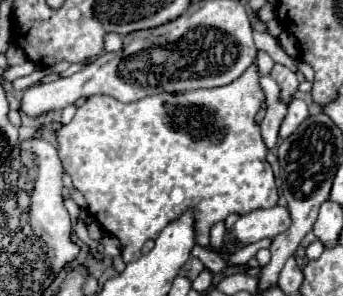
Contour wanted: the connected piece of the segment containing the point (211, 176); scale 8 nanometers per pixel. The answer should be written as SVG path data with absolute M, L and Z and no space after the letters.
M252 64L232 84L212 90L190 90L184 94L164 92L130 104L110 96L90 96L76 110L72 122L56 132L64 170L70 174L72 184L84 194L88 212L106 232L120 240L126 264L138 260L144 242L158 238L158 234L188 208L196 210L196 242L208 246L210 228L226 220L228 214L248 214L278 202L274 174L266 162L268 150L262 142L260 126L254 124L262 100L264 92L258 84L258 68Z

